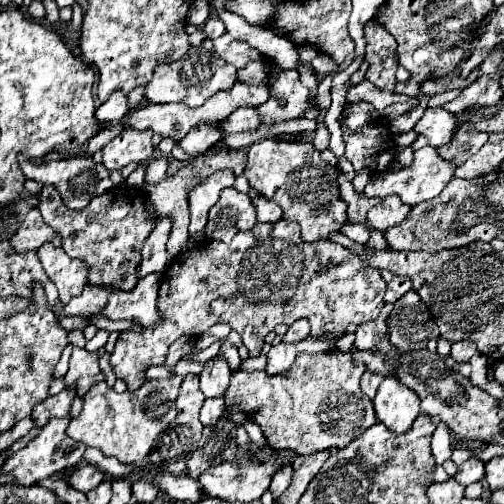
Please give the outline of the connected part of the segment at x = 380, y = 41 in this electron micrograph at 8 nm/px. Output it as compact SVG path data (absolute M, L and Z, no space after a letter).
M378 21L370 23L372 27L364 27L364 37L366 37L364 61L368 63L366 79L376 87L380 87L382 91L392 93L398 69L396 41Z

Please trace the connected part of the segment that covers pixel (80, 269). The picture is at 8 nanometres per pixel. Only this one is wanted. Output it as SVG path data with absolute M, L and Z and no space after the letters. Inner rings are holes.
M52 243L42 245L38 249L38 257L48 279L56 285L60 293L60 301L64 305L74 295L82 293L84 285L88 283L88 271L90 271L86 267L86 261L66 255L62 247L54 247Z

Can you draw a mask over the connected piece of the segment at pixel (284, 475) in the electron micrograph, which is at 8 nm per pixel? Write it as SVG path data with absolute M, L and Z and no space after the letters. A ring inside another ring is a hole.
M286 461L284 467L280 471L276 471L276 475L272 477L272 483L270 483L272 495L278 499L280 493L286 489L286 485L290 485L290 481L292 481L292 463Z

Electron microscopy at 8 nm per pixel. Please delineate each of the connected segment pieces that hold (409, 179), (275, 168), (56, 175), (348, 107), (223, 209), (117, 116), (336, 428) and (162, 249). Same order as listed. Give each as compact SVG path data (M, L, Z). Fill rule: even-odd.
M426 145L424 149L414 153L414 161L412 165L400 169L400 171L382 171L382 173L374 173L372 179L368 181L364 193L370 197L386 197L386 195L398 195L402 199L402 203L406 205L416 205L422 201L432 201L436 199L444 187L448 185L448 181L454 177L454 169L456 165L452 161L446 161L438 155L438 151L430 145Z
M264 139L254 143L248 149L248 161L244 169L244 177L250 181L250 187L260 191L264 197L274 199L282 211L284 219L294 219L302 227L302 237L304 241L320 241L328 239L328 233L338 231L342 223L346 223L346 207L342 201L338 201L338 183L334 181L334 169L326 161L320 159L320 153L314 149L312 143L288 143L288 141L278 141L278 139Z
M20 157L20 167L28 179L40 181L44 185L54 185L60 191L66 207L70 207L70 209L84 209L90 203L90 199L114 189L114 183L110 179L110 171L102 163L94 163L90 157L58 159L58 161L44 163L44 165L34 165L26 157Z
M358 101L358 103L346 103L342 109L342 123L346 125L348 131L356 131L358 127L376 121L378 119L378 111L374 109L374 105L366 103L366 101Z
M230 187L220 193L218 203L210 209L208 225L204 231L210 241L220 239L224 243L230 243L236 233L252 229L254 223L256 213L252 201L246 193L240 193L234 187Z
M114 91L108 101L104 101L96 109L96 117L100 121L120 121L128 111L128 95L124 91Z
M330 351L326 355L304 353L294 361L294 365L288 371L278 375L240 371L236 381L236 373L232 373L224 401L226 401L226 409L236 409L236 399L238 399L238 409L248 419L260 425L266 441L274 449L292 449L298 455L308 455L308 453L332 449L332 447L342 449L354 437L362 435L368 427L376 423L372 401L366 399L364 393L360 393L360 377L364 371L366 369L362 369L362 365L350 363L350 355L340 351Z
M170 219L158 221L158 225L150 233L150 237L146 239L146 243L142 247L142 261L140 261L138 269L136 269L136 277L138 279L142 279L142 277L152 273L164 273L166 267L170 265L172 257L166 251L170 225L172 225Z

